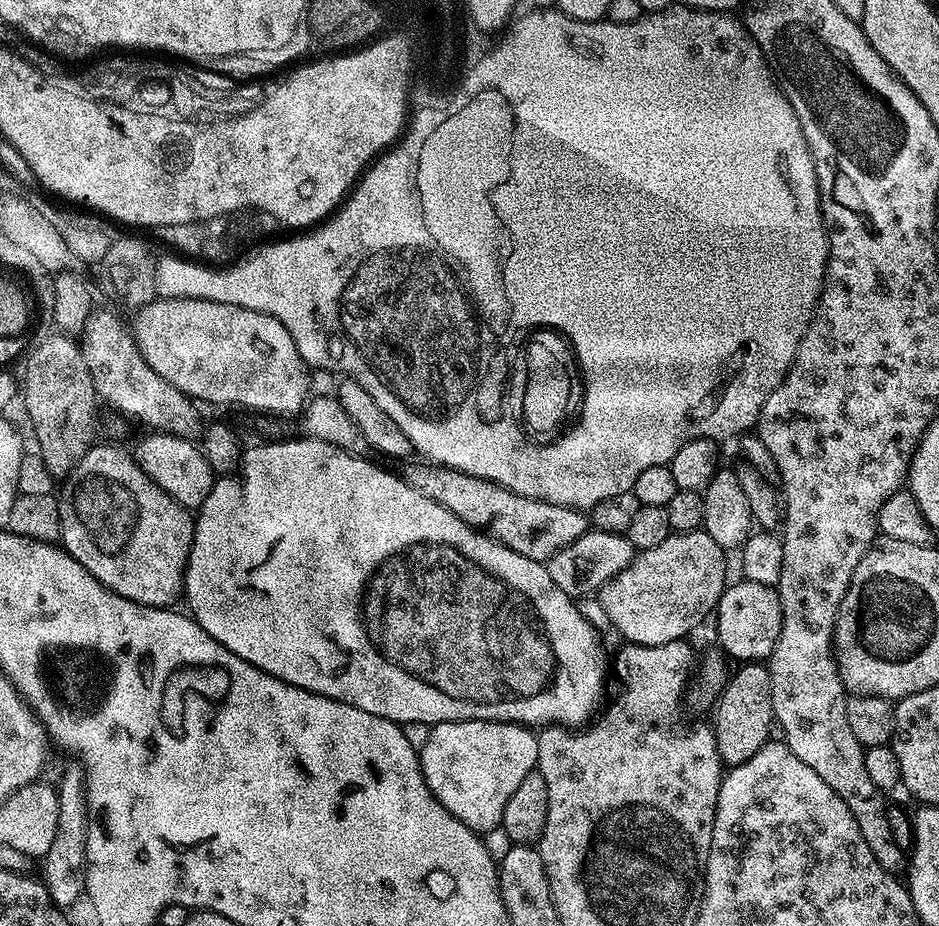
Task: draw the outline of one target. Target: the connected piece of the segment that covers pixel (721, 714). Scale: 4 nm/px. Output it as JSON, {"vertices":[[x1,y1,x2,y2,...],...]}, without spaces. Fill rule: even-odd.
{"vertices":[[744,662,737,668,740,669,729,675,711,713,710,727,716,739,721,765,724,766,735,766,746,762,746,758,754,758,761,746,769,743,771,736,768,735,772,728,774,732,772,691,767,667,760,662]]}

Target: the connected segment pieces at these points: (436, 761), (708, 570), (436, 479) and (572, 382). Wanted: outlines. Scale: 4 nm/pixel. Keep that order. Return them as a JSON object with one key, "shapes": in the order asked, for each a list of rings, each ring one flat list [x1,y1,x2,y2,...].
{"shapes":[[[455,720,430,727,430,738,426,746,418,749,420,769,428,789,446,810,458,818,473,832,485,834,501,827,506,814,506,802,514,795,514,790,526,778,526,774,537,771,537,733,523,724,502,724,499,720]],[[703,530,699,532,686,532,683,534,673,534,666,538,666,542,662,542,654,550,646,550,645,552,636,552,632,560,626,566,626,570,622,570,610,582,606,582,598,593,598,601,602,609,605,610,607,618,613,629,617,628,622,635,625,636,627,643,632,646,662,646,666,642,674,642,675,640,683,640,692,632,704,619,711,617,716,611,716,606,720,602,720,596,724,593,726,585,729,583,728,577,728,560,726,557,726,549,718,546,718,542,714,542,714,538,710,538,710,534]],[[431,462,419,463,402,472,405,482,411,488,418,490,418,494,425,498,430,498,430,502,446,506,446,510,450,510,454,518,462,518,466,526,483,530,502,546,526,558,546,562,558,550,570,546,570,542,589,531,589,517,579,508,567,508,561,504,526,498,489,480,482,480,453,468]],[[536,330,531,333,526,344,526,375,524,381,524,406,522,409,522,424,529,433,552,432,555,433,560,423,579,409,584,394,584,381,580,375,580,365,576,362,576,354,572,350,571,343,559,331]]]}

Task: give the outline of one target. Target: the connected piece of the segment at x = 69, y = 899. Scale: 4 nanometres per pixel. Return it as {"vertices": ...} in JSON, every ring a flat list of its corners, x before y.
{"vertices":[[72,766,60,776,58,783,58,822,54,830,54,843,42,858,44,876,42,882,59,908,67,908,87,887,88,855,88,802,84,799,84,771]]}

